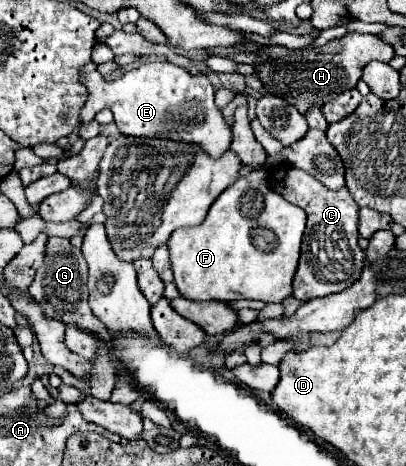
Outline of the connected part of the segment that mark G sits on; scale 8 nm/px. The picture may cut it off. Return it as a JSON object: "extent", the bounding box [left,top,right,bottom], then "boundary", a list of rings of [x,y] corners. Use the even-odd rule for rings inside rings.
{"extent":[30,238,108,342],"boundary":[[[48,238],[46,258],[42,268],[38,268],[36,278],[30,286],[30,296],[42,306],[46,318],[60,320],[64,324],[76,324],[86,332],[96,332],[104,342],[108,342],[108,332],[100,326],[100,320],[90,312],[86,280],[88,280],[88,268],[80,248],[70,246],[68,238]]]}

